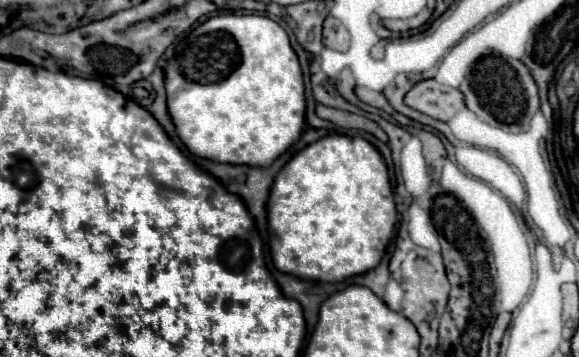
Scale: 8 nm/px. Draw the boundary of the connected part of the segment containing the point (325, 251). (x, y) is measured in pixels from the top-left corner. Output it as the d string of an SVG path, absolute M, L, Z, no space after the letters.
M333 134L303 148L277 174L267 210L273 232L271 254L277 270L321 282L341 282L373 270L381 262L395 226L395 198L385 160L371 142L359 136Z

